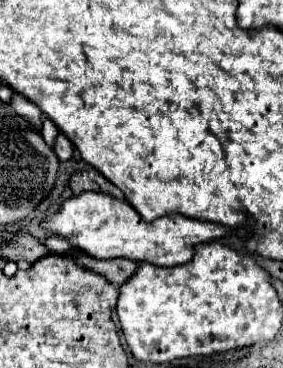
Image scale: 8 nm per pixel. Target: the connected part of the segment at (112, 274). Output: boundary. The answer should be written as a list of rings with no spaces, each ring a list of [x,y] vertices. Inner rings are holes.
[[[72,250],[68,254],[74,254],[76,262],[88,270],[100,272],[108,282],[112,282],[114,286],[124,284],[124,280],[128,280],[128,276],[132,276],[132,272],[136,272],[138,264],[132,260],[124,260],[124,258],[116,258],[116,260],[92,260],[90,256],[84,256],[78,250]]]

